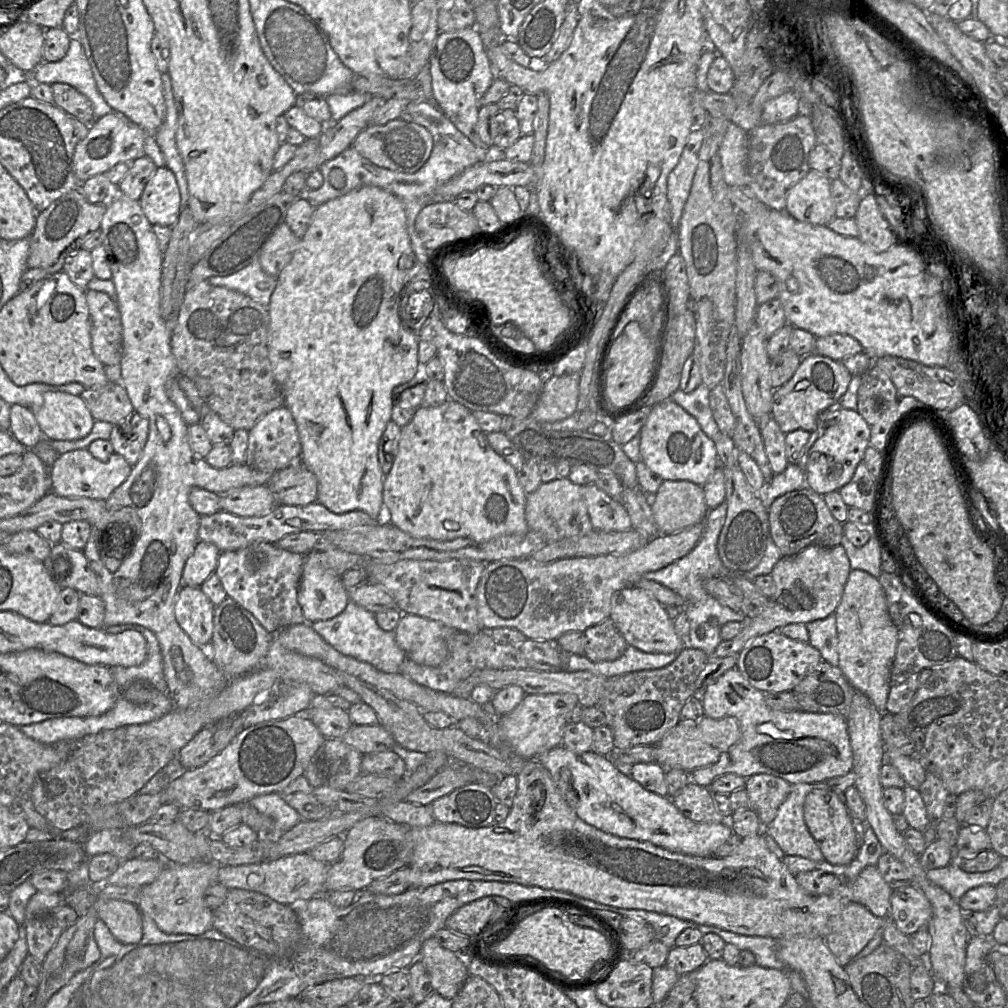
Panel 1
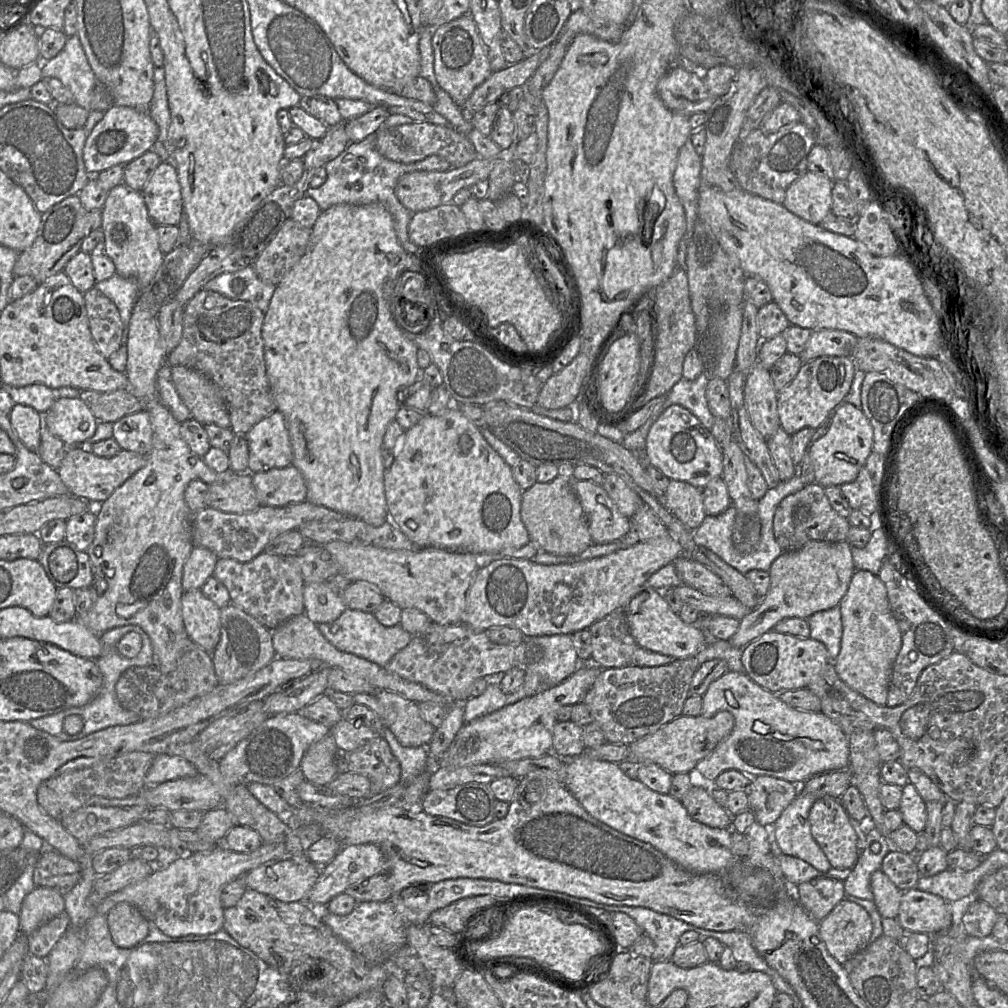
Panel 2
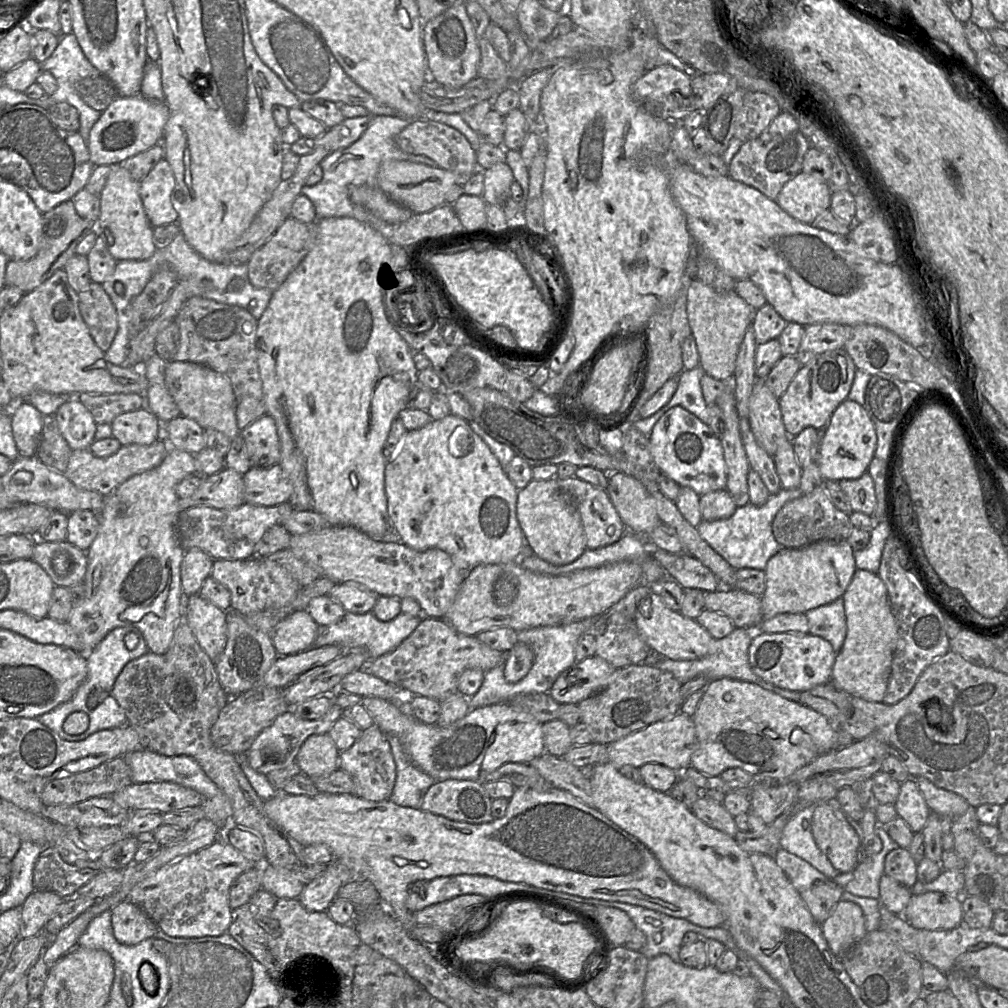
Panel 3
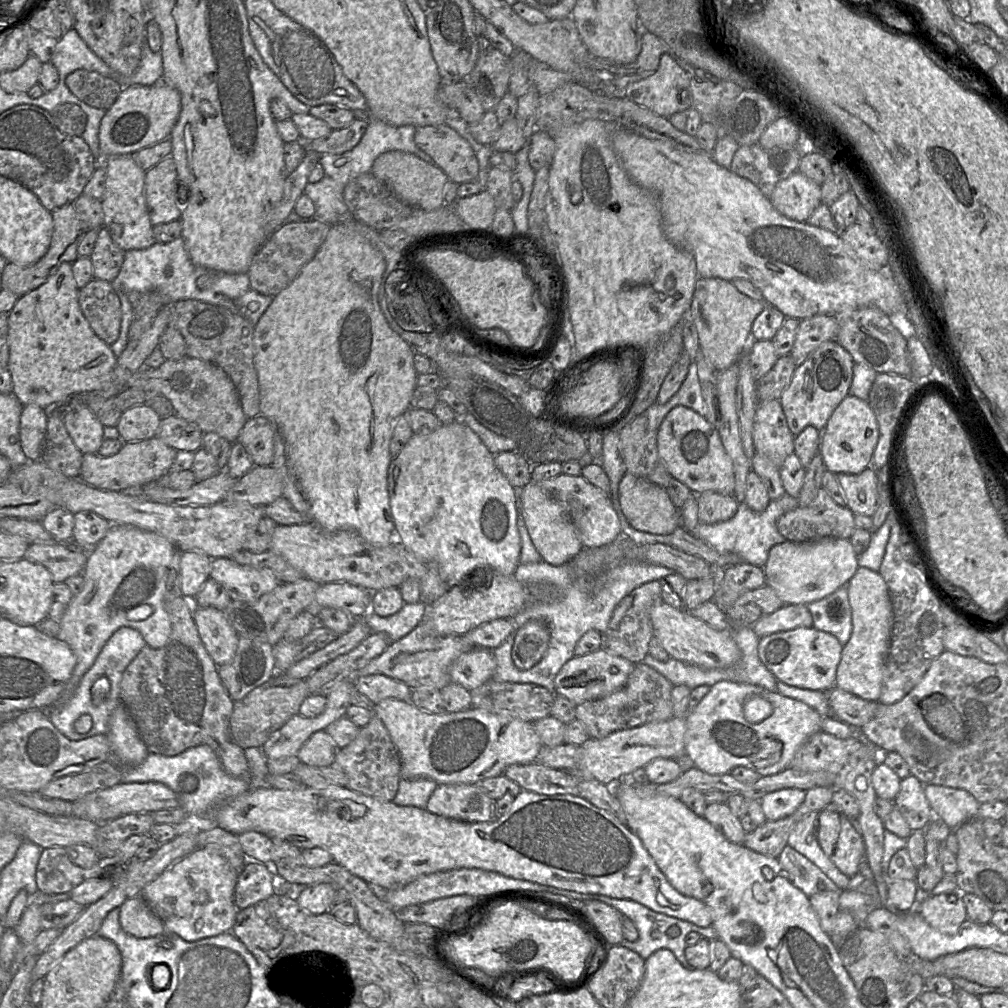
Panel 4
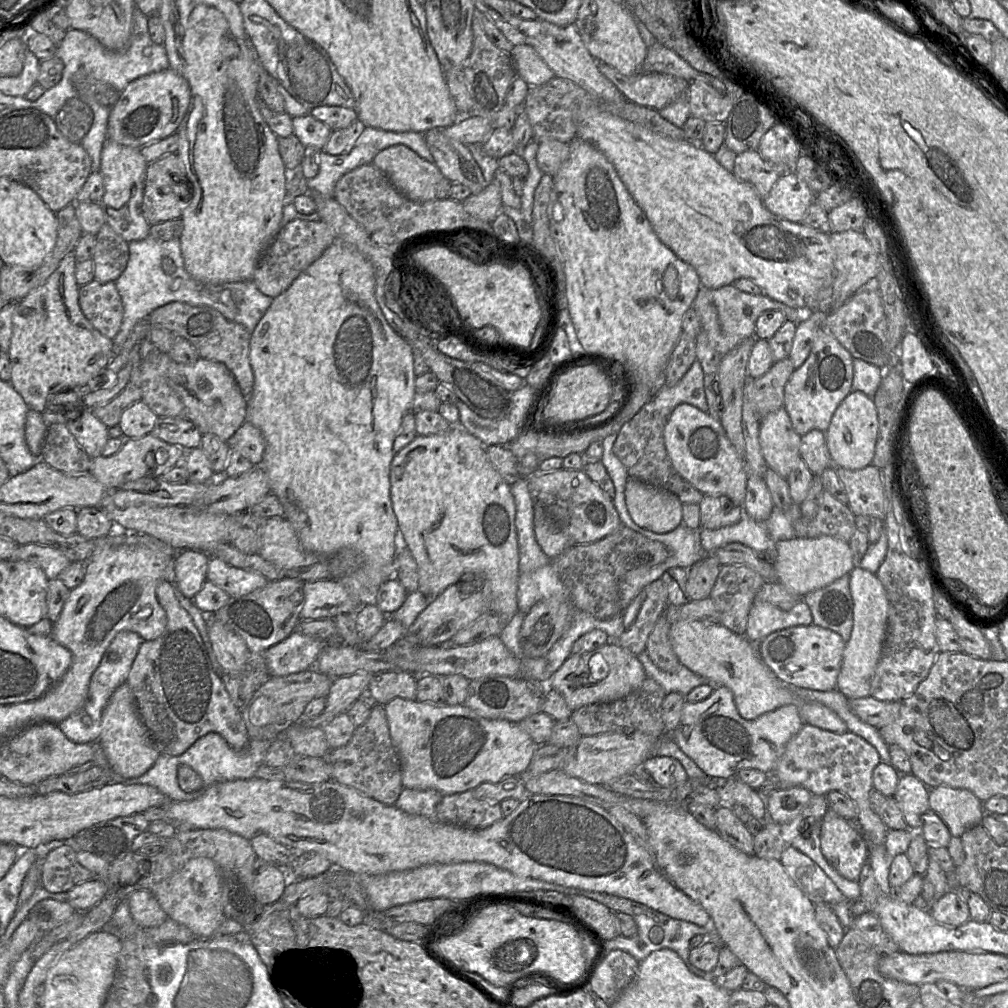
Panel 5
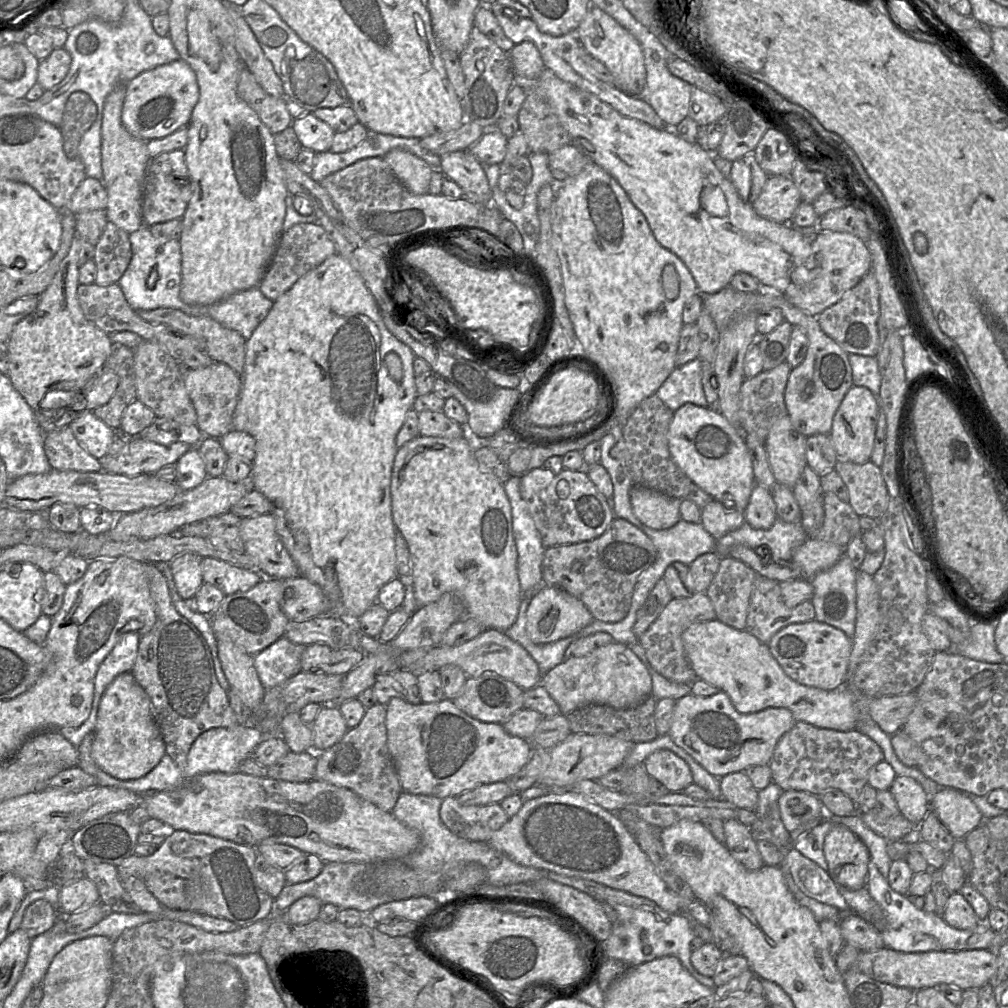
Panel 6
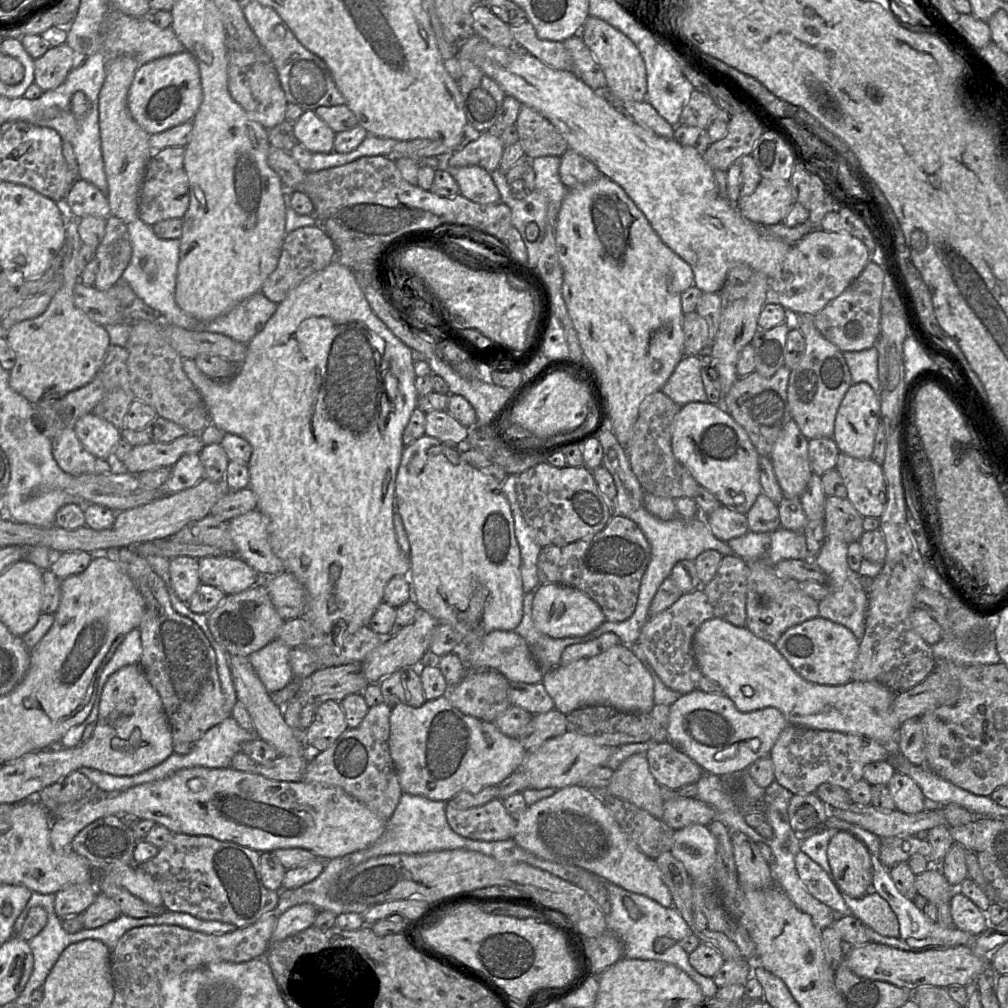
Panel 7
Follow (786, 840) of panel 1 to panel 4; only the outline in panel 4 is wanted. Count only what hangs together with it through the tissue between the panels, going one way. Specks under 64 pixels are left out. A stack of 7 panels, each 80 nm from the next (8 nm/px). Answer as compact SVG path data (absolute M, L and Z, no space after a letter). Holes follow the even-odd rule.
M810 812L796 823L789 834L787 846L814 863L840 889L849 889L850 877L840 872L819 846L816 835L818 814Z

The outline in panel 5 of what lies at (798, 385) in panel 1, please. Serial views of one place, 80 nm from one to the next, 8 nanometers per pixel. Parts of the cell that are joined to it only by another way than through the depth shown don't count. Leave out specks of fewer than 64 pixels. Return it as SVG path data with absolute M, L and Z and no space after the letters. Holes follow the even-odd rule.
M819 329L813 338L804 363L794 369L784 387L784 405L794 431L803 436L811 430L826 432L841 401L851 392L853 357L826 329Z

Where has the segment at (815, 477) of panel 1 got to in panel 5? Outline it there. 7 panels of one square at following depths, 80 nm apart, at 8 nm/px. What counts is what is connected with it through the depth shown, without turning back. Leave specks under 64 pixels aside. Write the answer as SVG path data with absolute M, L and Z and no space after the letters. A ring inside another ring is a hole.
M851 391L836 408L825 434L831 466L859 470L872 465L878 436L878 415L872 398Z

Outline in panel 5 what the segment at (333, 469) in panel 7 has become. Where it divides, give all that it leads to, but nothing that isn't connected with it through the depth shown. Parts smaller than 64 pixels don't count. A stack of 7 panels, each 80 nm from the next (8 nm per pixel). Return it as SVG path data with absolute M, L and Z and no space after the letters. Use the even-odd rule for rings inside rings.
M335 237L332 244L323 252L323 254L314 261L309 267L302 271L299 276L293 281L287 290L281 293L279 296L273 298L273 301L270 307L267 309L266 313L263 315L254 331L251 334L250 338L250 352L249 352L250 364L254 374L254 387L252 394L247 398L247 414L246 421L253 424L258 428L265 440L265 450L263 454L263 459L260 466L267 475L270 491L274 494L283 507L283 516L288 522L290 522L297 534L299 543L302 549L306 552L316 554L321 557L331 557L338 553L341 550L354 550L360 555L360 567L354 571L347 573L339 578L332 578L341 582L346 591L350 596L360 604L360 606L367 603L374 603L375 593L378 587L384 583L387 579L391 578L394 575L394 559L398 549L398 536L397 536L397 522L394 516L391 500L390 500L390 482L389 482L389 471L392 458L394 456L393 452L393 443L395 437L398 434L403 416L411 411L412 402L414 395L416 393L415 387L415 372L413 368L413 351L410 347L410 344L400 337L387 323L384 318L381 309L375 298L375 276L373 272L372 265L366 260L366 258L358 251L358 249L342 239Z

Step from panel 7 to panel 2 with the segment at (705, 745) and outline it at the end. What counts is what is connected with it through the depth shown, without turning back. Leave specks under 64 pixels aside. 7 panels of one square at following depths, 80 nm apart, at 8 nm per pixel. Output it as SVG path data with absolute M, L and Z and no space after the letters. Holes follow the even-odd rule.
M728 671L713 681L702 695L701 716L712 718L719 712L729 712L734 717L734 727L715 749L700 760L694 770L697 778L706 783L713 783L727 770L738 770L749 777L771 776L801 785L813 776L827 772L845 770L850 764L849 737L839 725L824 713L807 712L792 708L774 694L752 681L744 672ZM730 690L737 702L737 707L729 705L725 691Z

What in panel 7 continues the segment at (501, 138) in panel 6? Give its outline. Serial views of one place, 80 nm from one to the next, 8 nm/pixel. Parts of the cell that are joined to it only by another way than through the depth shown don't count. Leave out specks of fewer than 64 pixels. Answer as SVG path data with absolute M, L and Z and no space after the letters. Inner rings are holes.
M493 125L477 139L465 141L459 149L450 154L446 158L446 169L475 165L491 173L499 168L504 148L500 136L494 134Z

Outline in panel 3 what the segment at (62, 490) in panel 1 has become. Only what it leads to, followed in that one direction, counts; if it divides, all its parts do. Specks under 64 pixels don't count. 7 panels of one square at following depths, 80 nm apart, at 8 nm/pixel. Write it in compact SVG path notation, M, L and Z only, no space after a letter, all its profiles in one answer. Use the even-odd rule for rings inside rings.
M159 439L151 445L132 444L121 446L112 456L99 458L90 449L75 450L69 458L66 471L63 473L77 488L95 491L101 495L111 494L115 488L134 475L152 470L159 466L166 457L170 445L166 440Z

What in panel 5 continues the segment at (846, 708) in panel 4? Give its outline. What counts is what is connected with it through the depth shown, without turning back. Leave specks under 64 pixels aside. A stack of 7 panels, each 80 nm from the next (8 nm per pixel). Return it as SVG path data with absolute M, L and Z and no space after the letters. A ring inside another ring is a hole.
M869 696L849 699L849 706L861 721L880 729L899 717L901 701L886 702Z

